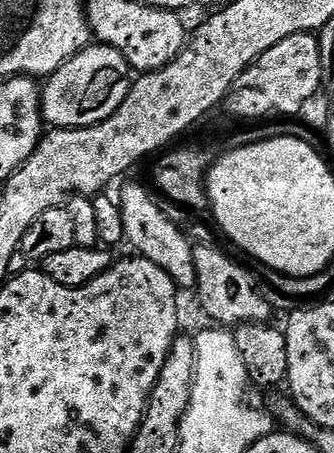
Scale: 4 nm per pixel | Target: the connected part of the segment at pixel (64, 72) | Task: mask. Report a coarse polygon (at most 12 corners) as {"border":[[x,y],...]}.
{"border":[[90,45],[48,76],[41,118],[90,127],[123,105],[131,68]]}

